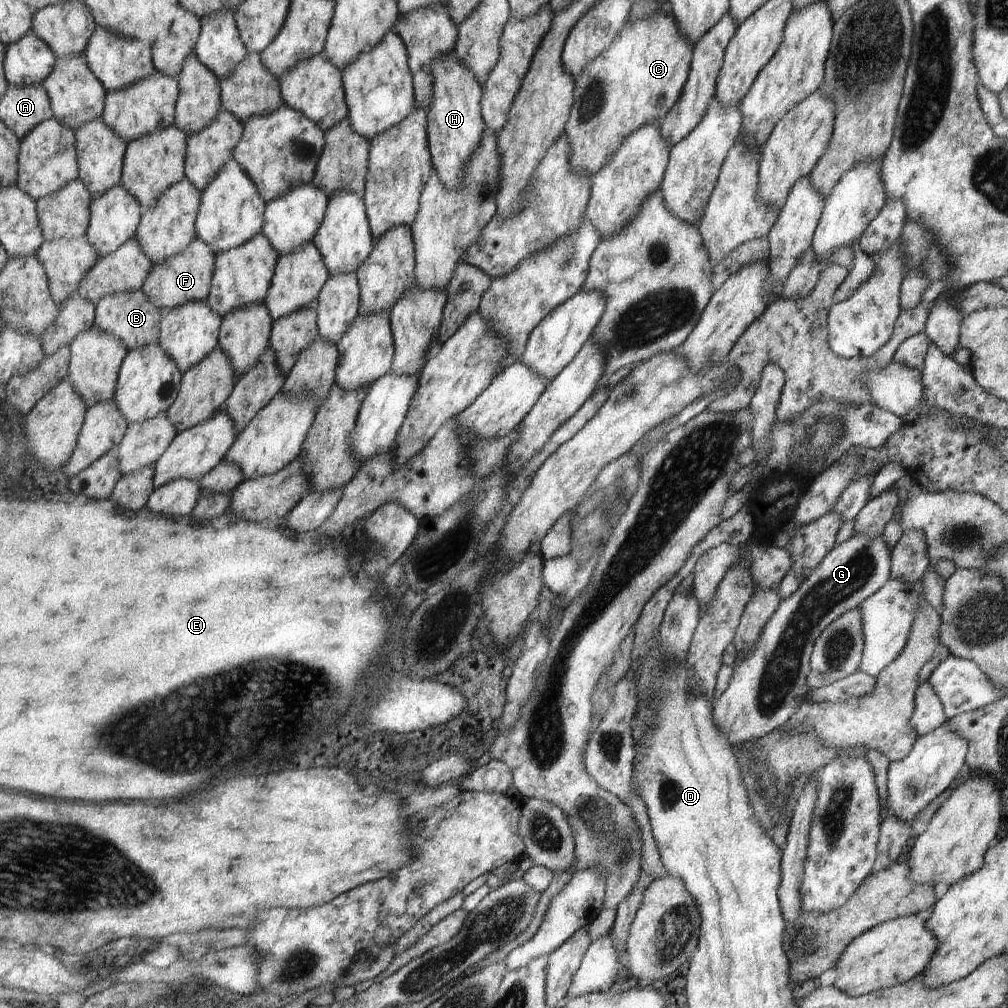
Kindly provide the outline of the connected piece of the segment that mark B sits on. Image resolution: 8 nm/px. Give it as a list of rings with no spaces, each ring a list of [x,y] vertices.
[[[143,290],[111,294],[96,305],[96,327],[107,334],[113,334],[119,340],[123,340],[127,346],[127,352],[135,350],[139,346],[147,346],[147,344],[157,342],[160,339],[162,310],[159,310],[159,307],[151,302]]]

